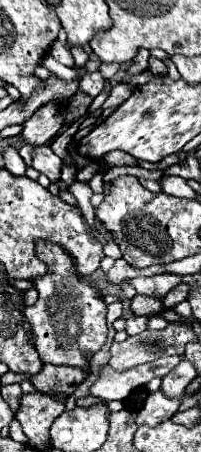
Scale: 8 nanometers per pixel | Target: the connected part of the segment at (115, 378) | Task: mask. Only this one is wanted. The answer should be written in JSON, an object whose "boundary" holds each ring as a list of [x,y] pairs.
{"boundary":[[[179,355],[161,357],[151,363],[127,369],[127,371],[115,371],[109,365],[103,365],[97,381],[89,387],[89,395],[105,403],[111,403],[115,399],[123,401],[133,389],[147,385],[153,377],[165,377],[179,363],[179,359],[181,359]]]}

